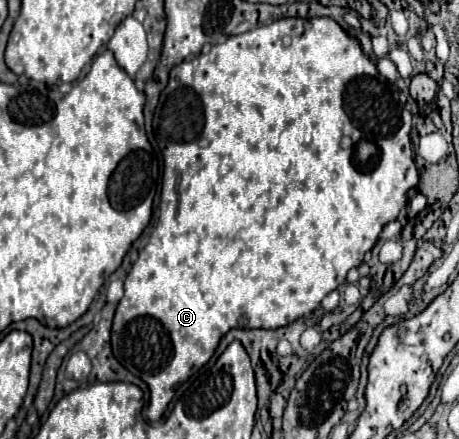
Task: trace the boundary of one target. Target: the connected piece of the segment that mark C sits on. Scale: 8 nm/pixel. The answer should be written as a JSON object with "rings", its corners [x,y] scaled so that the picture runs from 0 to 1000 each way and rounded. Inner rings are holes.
{"rings":[[[617,41],[617,46],[603,46],[595,55],[582,55],[582,59],[560,59],[534,77],[521,77],[521,82],[503,82],[495,96],[486,100],[473,100],[460,109],[455,123],[434,123],[416,137],[403,137],[394,146],[386,146],[377,159],[373,159],[373,178],[368,178],[368,191],[364,200],[355,205],[351,223],[346,223],[346,241],[338,251],[338,314],[342,314],[342,328],[355,346],[355,433],[359,433],[359,451],[355,451],[355,433],[351,433],[351,465],[346,465],[346,510],[338,519],[338,528],[329,533],[320,560],[307,569],[298,597],[290,601],[285,620],[277,624],[272,633],[272,674],[264,679],[264,697],[255,697],[255,711],[251,711],[251,729],[246,729],[246,756],[242,756],[242,788],[246,788],[246,806],[251,815],[294,856],[303,856],[329,888],[329,907],[325,907],[325,929],[320,929],[320,952],[342,961],[351,957],[351,948],[359,943],[373,907],[381,902],[381,879],[390,870],[403,870],[412,856],[420,856],[425,843],[434,843],[438,834],[447,834],[455,825],[455,815],[464,811],[468,793],[477,788],[477,774],[486,761],[495,761],[503,747],[612,747],[612,743],[625,743],[634,733],[643,733],[647,724],[682,711],[699,683],[734,661],[739,651],[752,647],[752,629],[765,610],[778,610],[795,579],[808,574],[808,565],[817,560],[830,524],[839,510],[865,501],[865,487],[882,474],[887,465],[887,437],[895,428],[908,424],[913,415],[913,396],[908,396],[908,383],[904,383],[904,369],[900,369],[900,328],[895,328],[895,269],[878,269],[878,251],[869,241],[869,232],[861,228],[856,219],[856,205],[852,205],[852,191],[830,178],[830,169],[821,164],[817,146],[791,123],[786,114],[786,100],[778,87],[760,82],[730,46],[721,41],[678,41],[678,46],[656,46],[656,41]],[[756,310],[765,314],[769,333],[760,342],[747,342],[743,337],[743,314]]]}

